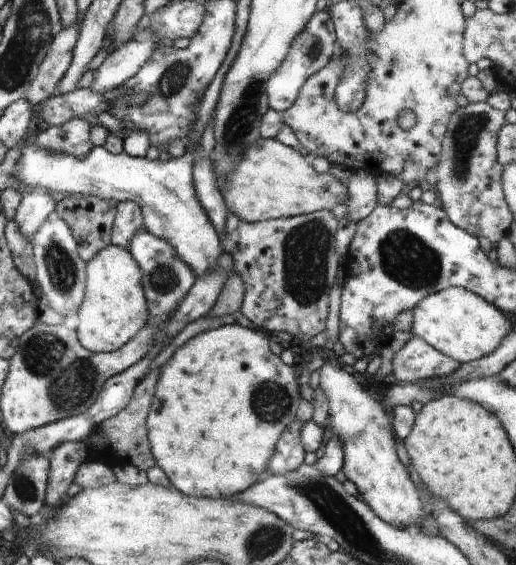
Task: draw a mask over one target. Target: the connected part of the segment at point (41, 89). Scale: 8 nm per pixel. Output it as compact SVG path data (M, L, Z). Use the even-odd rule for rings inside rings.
M76 24L68 29L61 29L54 36L51 46L38 66L38 73L31 81L25 98L33 108L46 101L57 92L59 81L65 76L78 39L79 28Z

